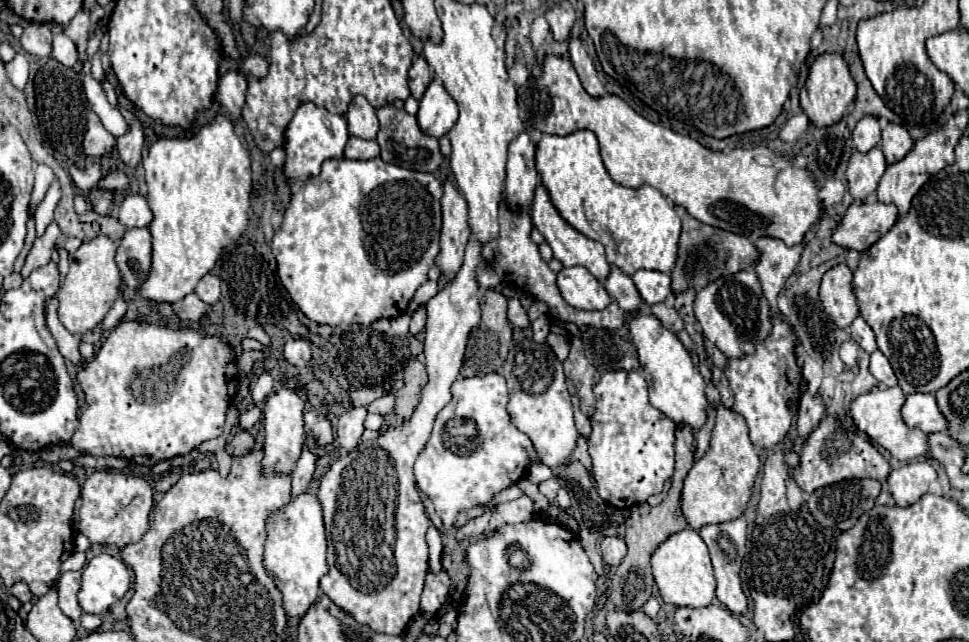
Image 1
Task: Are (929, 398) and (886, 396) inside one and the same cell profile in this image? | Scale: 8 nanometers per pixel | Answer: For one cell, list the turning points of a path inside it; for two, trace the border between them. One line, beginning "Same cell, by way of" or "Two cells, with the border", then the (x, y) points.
Two cells, with the border (905, 394), (903, 406), (900, 406), (900, 416), (903, 418), (903, 421), (909, 427), (920, 429), (921, 431), (923, 431), (923, 433), (927, 434)

